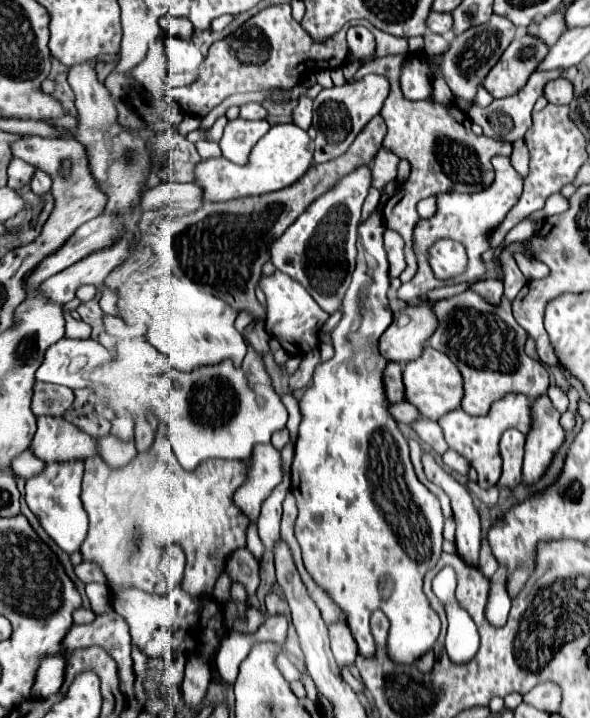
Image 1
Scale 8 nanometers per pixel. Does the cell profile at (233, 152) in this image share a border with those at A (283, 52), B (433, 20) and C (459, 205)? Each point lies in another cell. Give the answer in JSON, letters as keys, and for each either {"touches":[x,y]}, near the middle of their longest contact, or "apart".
{"A":"apart","B":"apart","C":"apart"}

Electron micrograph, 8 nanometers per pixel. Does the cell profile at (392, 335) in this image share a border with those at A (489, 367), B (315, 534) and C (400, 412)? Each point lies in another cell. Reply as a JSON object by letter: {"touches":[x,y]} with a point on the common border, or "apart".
{"A":{"touches":[435,318]},"B":{"touches":[380,336]},"C":"apart"}

